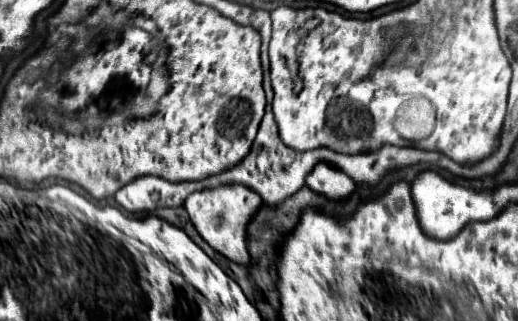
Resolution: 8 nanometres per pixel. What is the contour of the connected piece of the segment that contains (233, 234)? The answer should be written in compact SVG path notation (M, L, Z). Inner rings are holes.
M224 185L224 187L192 193L186 199L184 207L186 207L196 231L200 233L200 237L214 251L218 251L220 255L224 255L226 259L230 259L234 263L250 265L246 225L250 225L250 217L254 217L254 213L258 213L260 203L262 203L262 199L252 189L248 189L244 185Z

